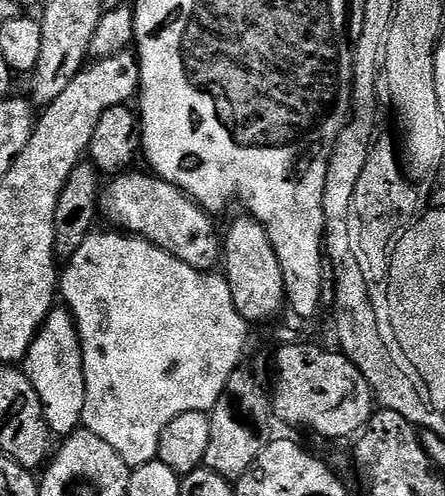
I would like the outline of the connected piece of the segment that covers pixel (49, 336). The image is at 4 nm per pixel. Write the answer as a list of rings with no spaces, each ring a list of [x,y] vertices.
[[[51,309],[47,319],[35,333],[33,344],[29,344],[21,369],[41,400],[43,415],[52,435],[66,436],[80,429],[85,412],[85,372],[81,340],[75,327],[75,317],[70,310]]]

